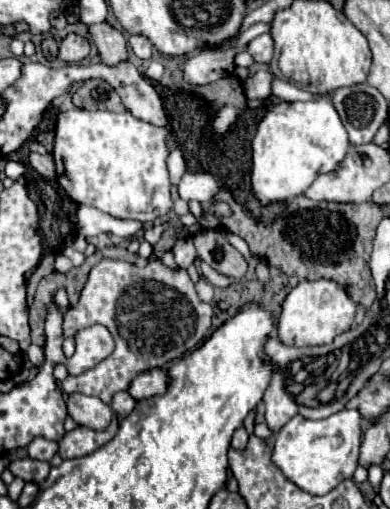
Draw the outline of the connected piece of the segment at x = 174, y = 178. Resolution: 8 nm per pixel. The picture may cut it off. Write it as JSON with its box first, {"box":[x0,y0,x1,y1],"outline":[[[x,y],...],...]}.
{"box":[167,141,185,185],"outline":[[[169,141],[169,147],[171,147],[171,155],[167,159],[167,167],[169,167],[171,183],[177,185],[181,181],[181,175],[185,175],[185,161],[183,161],[183,155],[181,155],[179,147],[175,147],[173,141]]]}

